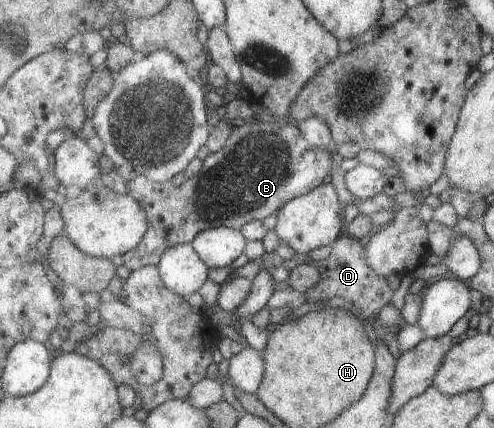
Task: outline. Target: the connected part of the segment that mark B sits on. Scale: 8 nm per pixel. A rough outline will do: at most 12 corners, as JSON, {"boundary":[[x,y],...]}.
{"boundary":[[246,119],[180,186],[143,174],[150,230],[158,266],[202,231],[241,230],[333,173],[295,122]]}

